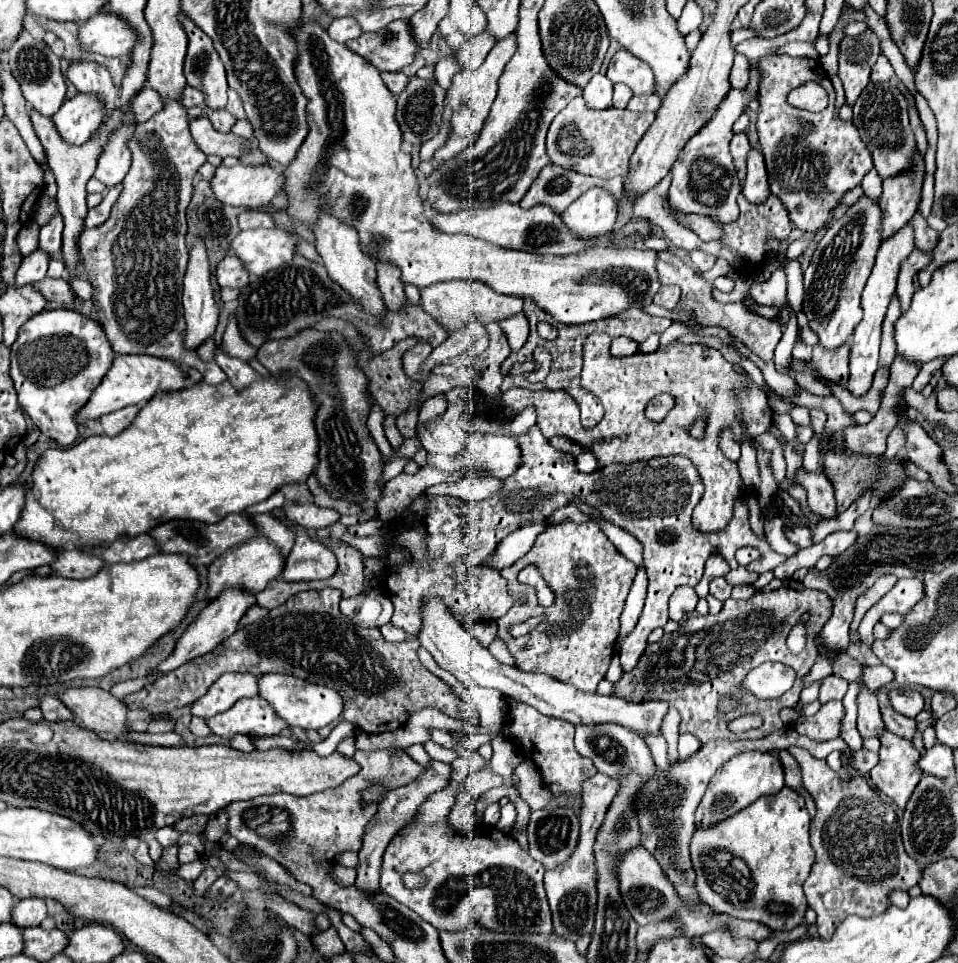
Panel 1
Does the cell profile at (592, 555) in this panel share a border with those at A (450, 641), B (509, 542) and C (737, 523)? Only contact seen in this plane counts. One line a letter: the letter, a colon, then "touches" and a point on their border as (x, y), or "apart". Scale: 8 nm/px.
A: touches (554, 678)
B: touches (527, 552)
C: touches (505, 580)

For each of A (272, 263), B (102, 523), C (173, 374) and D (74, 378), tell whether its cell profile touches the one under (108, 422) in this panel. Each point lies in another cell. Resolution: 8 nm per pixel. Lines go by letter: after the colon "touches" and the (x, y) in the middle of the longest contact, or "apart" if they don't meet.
A: apart
B: touches (126, 427)
C: touches (120, 409)
D: apart

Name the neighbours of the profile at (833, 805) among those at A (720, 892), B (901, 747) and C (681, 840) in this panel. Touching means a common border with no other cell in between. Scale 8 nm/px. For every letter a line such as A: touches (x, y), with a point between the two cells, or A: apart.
A: touches (811, 865)
B: touches (874, 785)
C: touches (808, 750)

